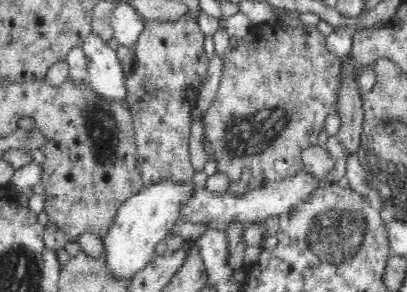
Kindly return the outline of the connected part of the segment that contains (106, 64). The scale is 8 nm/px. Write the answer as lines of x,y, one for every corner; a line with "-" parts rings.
93,31
88,33
81,46
87,58
87,80
93,86
93,90
103,94
105,98
115,98
124,103
126,73
116,56
116,51

